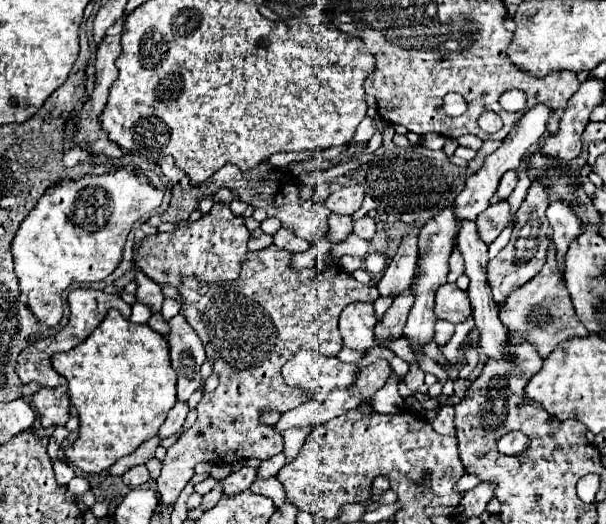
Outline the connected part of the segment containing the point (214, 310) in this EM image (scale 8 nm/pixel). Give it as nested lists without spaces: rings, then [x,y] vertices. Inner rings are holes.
[[[269,245],[261,251],[247,253],[245,263],[241,265],[239,279],[235,281],[209,283],[203,287],[195,275],[189,275],[181,281],[179,285],[179,295],[183,301],[181,313],[189,319],[199,339],[203,341],[207,359],[213,365],[213,371],[219,375],[219,387],[213,393],[203,395],[203,399],[197,405],[199,417],[195,425],[187,433],[183,433],[183,437],[173,447],[167,449],[161,477],[157,479],[159,501],[163,507],[177,501],[181,489],[195,475],[193,469],[199,461],[231,463],[231,461],[249,459],[249,457],[257,457],[265,461],[273,457],[275,453],[281,453],[283,437],[279,437],[273,425],[261,423],[261,415],[263,411],[285,413],[303,403],[301,395],[283,383],[281,367],[285,365],[285,361],[291,359],[291,355],[295,355],[301,349],[315,349],[323,355],[335,357],[343,347],[343,341],[337,329],[341,311],[349,303],[373,303],[379,297],[375,287],[355,281],[349,273],[345,273],[343,269],[335,265],[295,269],[291,265],[291,257],[293,257],[291,251],[285,251],[277,245]]]

